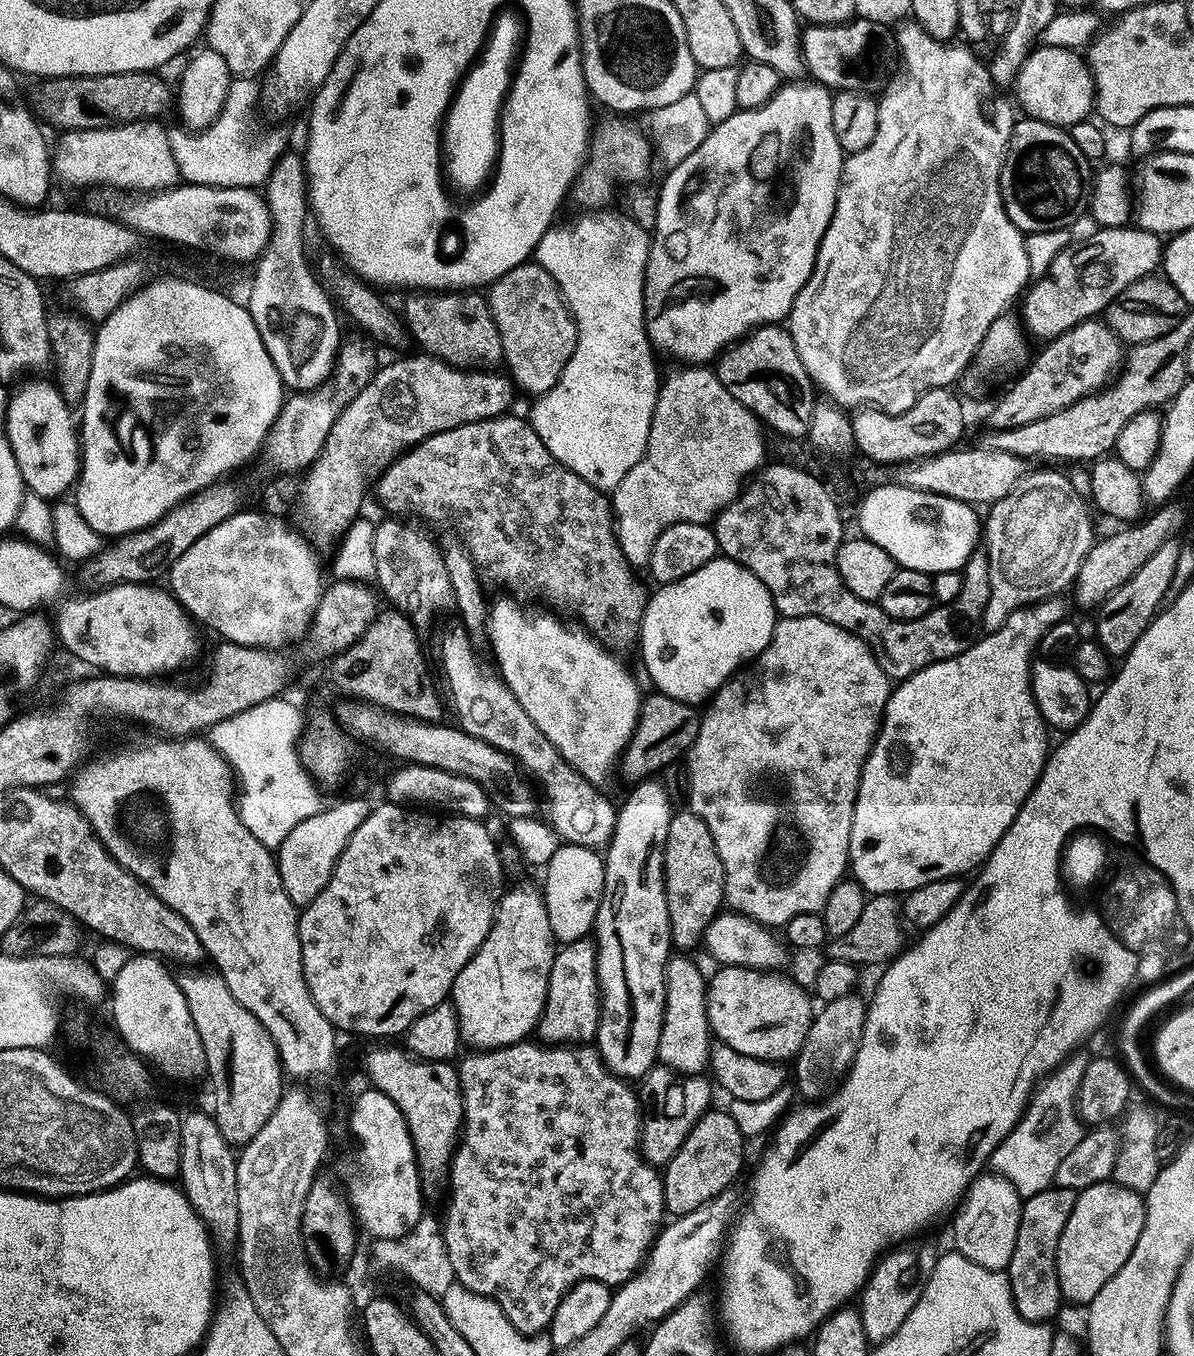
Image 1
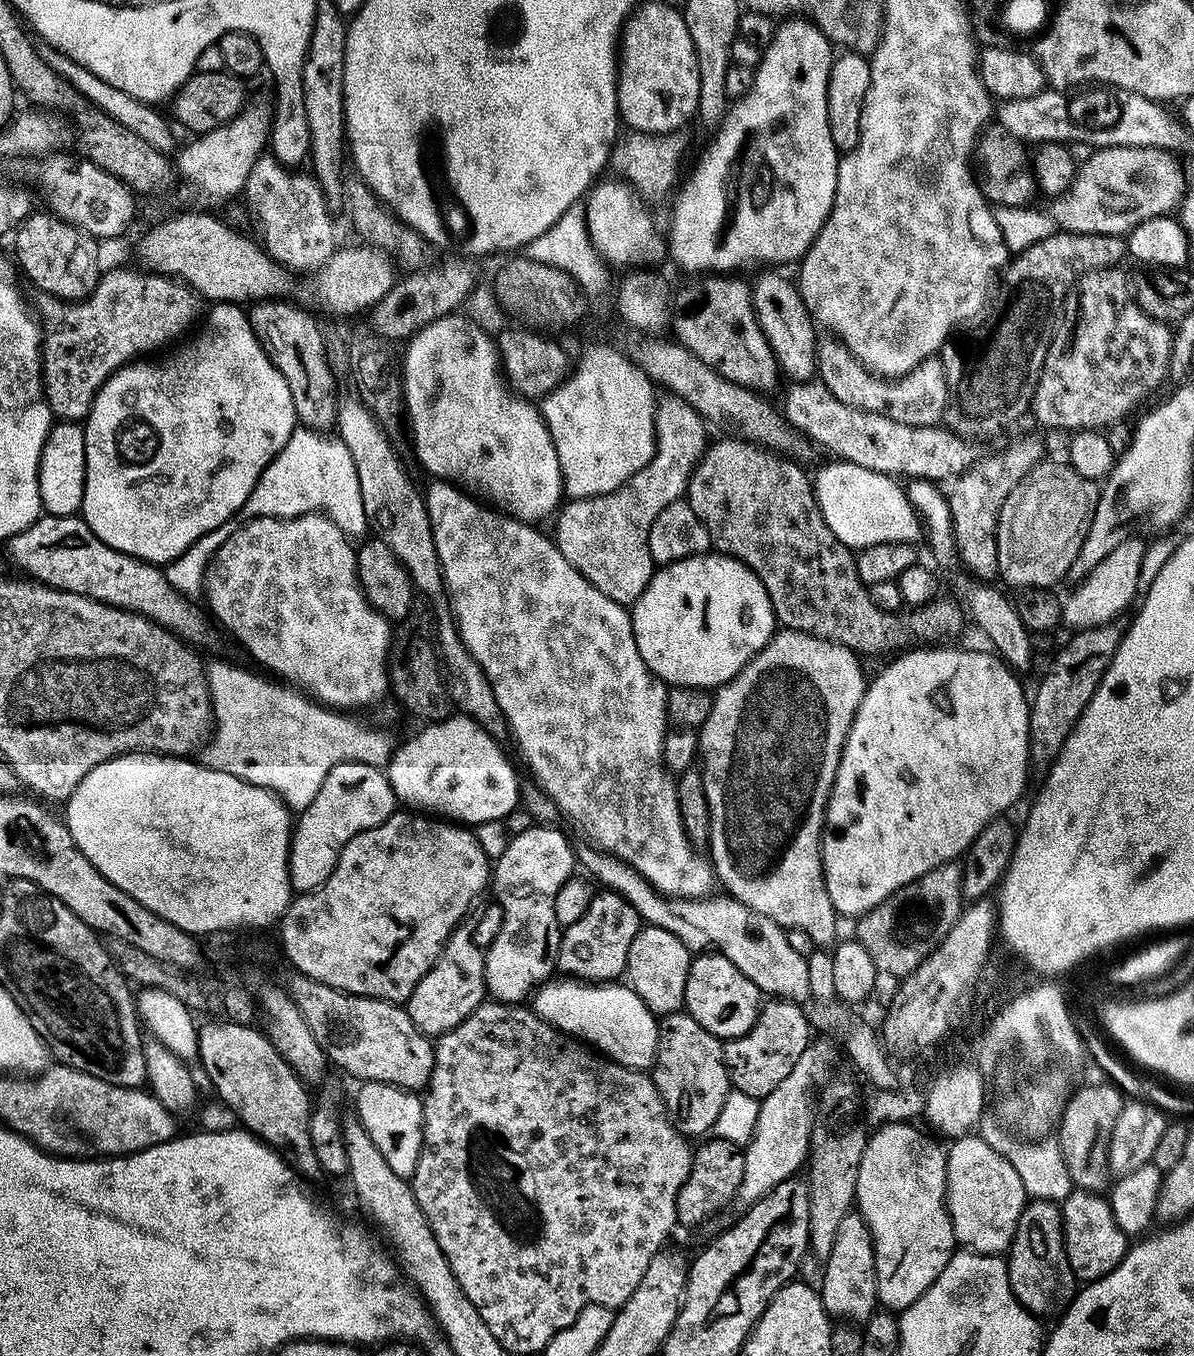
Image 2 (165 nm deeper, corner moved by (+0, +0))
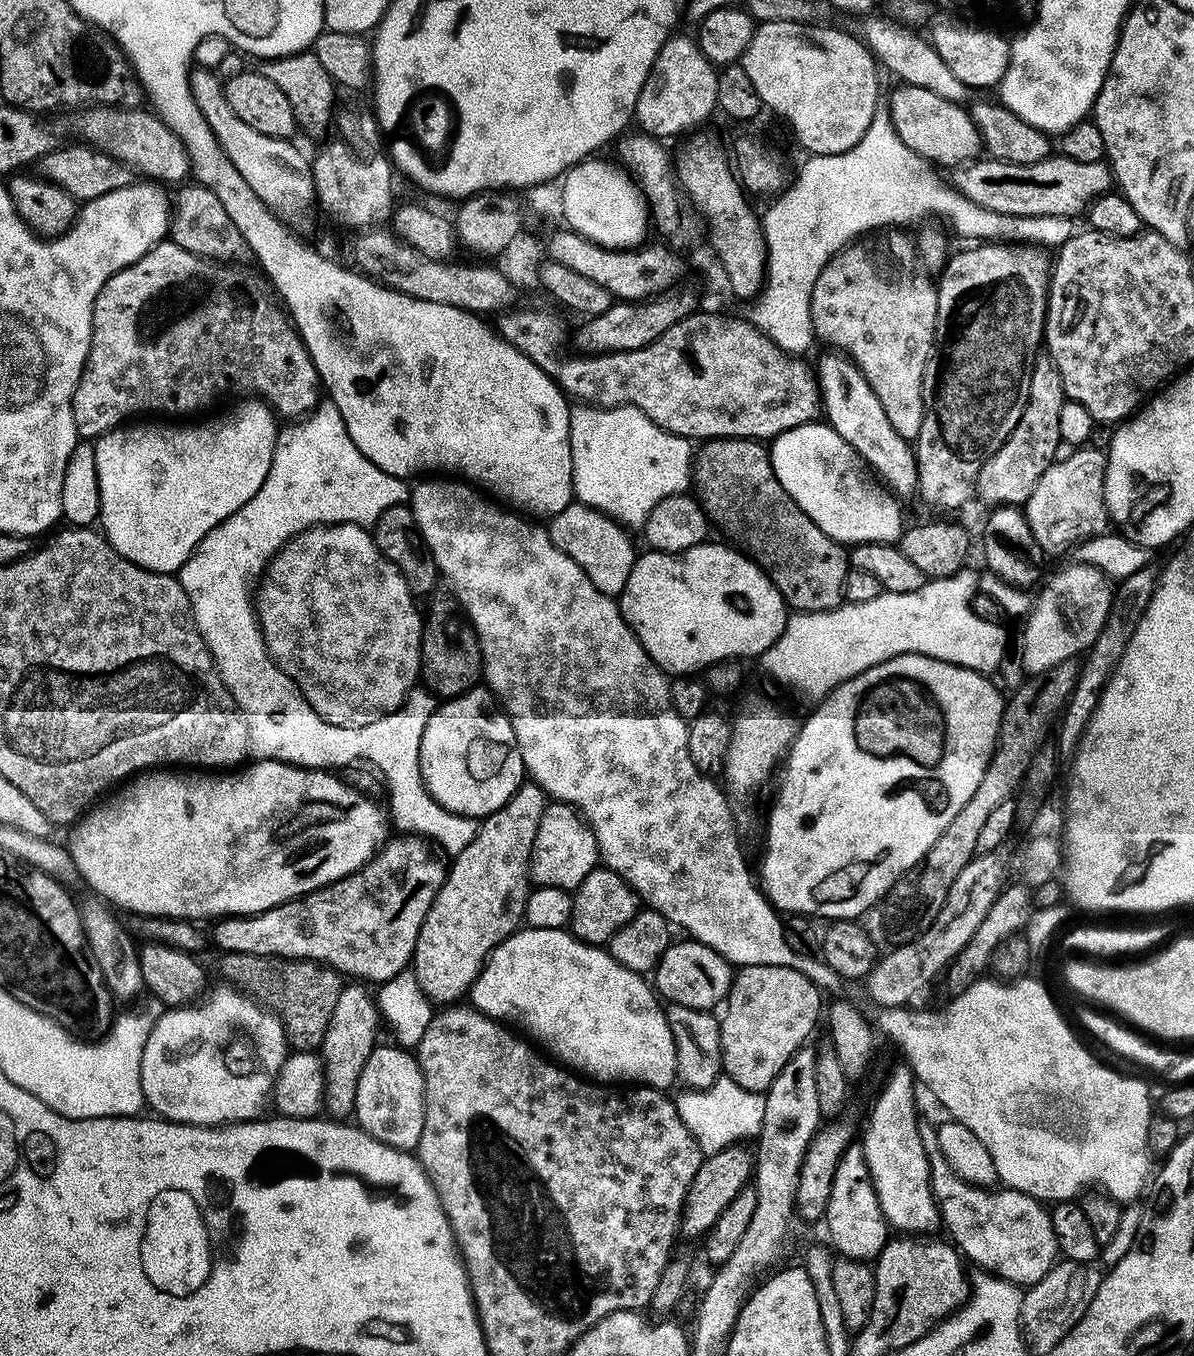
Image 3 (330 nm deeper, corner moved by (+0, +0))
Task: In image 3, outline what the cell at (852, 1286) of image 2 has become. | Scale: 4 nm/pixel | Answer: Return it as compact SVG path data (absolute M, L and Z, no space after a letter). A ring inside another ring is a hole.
M859 1143L849 1144L848 1149L840 1155L838 1170L834 1170L834 1182L830 1186L830 1198L822 1220L823 1223L828 1223L828 1236L833 1244L831 1247L843 1259L872 1262L888 1244L890 1225L882 1214L878 1194L872 1185L872 1175L864 1160L864 1149Z

